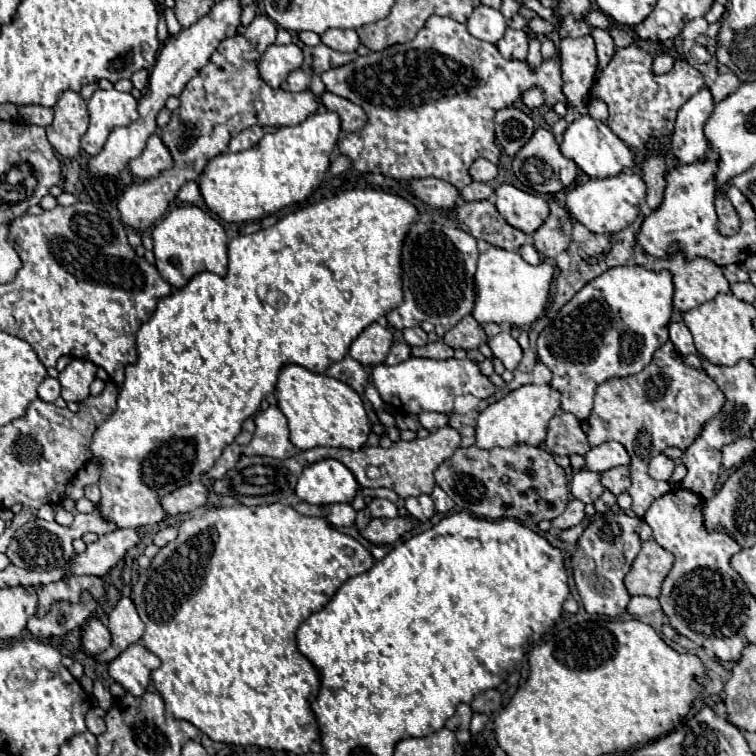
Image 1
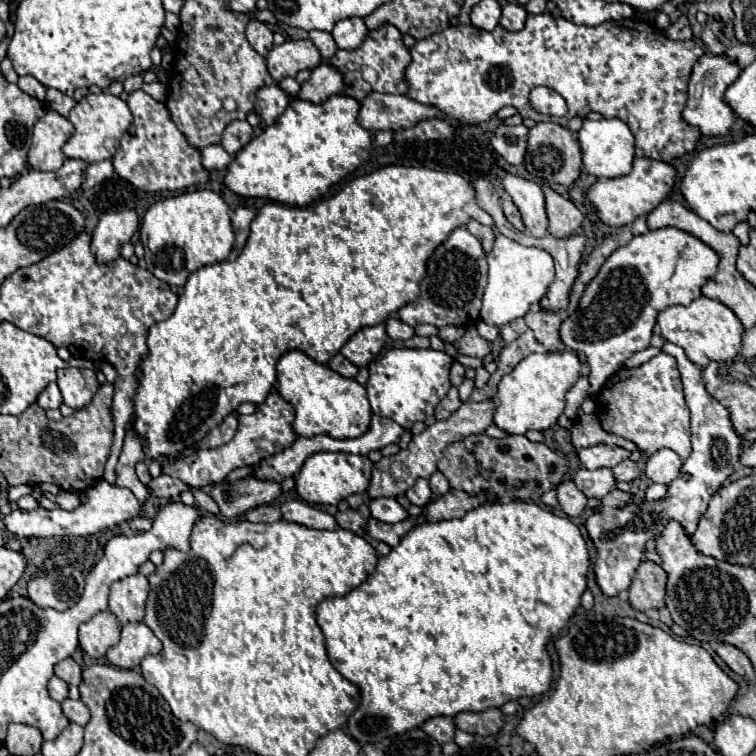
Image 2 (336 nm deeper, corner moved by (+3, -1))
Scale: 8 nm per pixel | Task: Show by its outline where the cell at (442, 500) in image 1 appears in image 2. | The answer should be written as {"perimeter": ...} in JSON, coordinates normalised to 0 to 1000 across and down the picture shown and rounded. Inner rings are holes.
{"perimeter":[[[581,622],[570,627],[570,632],[567,632],[567,643],[570,643],[570,648],[573,648],[575,656],[586,656],[589,651],[594,651],[594,638],[591,638],[591,632],[589,632]]]}

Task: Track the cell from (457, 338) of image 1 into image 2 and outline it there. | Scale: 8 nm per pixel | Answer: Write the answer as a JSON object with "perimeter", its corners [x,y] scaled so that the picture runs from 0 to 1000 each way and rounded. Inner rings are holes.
{"perimeter":[[[620,431],[620,434],[618,434],[615,444],[602,452],[602,460],[604,460],[607,468],[631,471],[631,474],[642,474],[642,471],[649,466],[647,452],[631,442],[628,431]]]}

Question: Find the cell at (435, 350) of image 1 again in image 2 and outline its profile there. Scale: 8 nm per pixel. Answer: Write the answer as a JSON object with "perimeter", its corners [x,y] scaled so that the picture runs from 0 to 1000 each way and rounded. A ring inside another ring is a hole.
{"perimeter":[[[589,431],[589,434],[581,437],[581,447],[583,447],[586,452],[602,452],[602,450],[607,450],[612,442],[615,442],[615,434],[610,434],[610,431]]]}

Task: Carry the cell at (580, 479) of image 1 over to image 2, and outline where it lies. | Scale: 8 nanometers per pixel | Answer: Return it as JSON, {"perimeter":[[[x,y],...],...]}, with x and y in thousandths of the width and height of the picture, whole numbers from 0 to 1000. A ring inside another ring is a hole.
{"perimeter":[[[769,619],[761,627],[758,638],[763,640],[763,646],[776,659],[798,659],[816,640],[816,635],[811,632],[811,622],[808,619],[790,619],[790,622],[774,622],[774,619]]]}

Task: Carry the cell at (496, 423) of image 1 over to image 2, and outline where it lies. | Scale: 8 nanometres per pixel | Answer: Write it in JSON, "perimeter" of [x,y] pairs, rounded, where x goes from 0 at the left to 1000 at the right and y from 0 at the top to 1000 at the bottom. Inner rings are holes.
{"perimeter":[[[747,460],[745,466],[726,468],[700,468],[692,474],[679,492],[665,497],[660,505],[660,519],[655,524],[655,561],[673,574],[694,574],[697,569],[724,569],[737,561],[737,553],[747,540],[747,521],[769,497],[769,471],[761,463]]]}

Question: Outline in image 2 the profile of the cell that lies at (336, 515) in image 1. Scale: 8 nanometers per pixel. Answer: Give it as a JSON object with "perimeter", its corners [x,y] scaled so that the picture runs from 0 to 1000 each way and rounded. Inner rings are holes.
{"perimeter":[[[382,661],[382,664],[374,664],[369,672],[372,672],[374,688],[380,688],[380,690],[398,693],[406,698],[422,698],[422,701],[446,698],[446,690],[438,680],[414,672],[401,661]]]}

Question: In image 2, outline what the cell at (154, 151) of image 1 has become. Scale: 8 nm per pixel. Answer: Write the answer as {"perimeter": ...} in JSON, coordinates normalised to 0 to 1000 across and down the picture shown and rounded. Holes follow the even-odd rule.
{"perimeter":[[[189,119],[171,127],[168,140],[176,151],[176,161],[168,177],[160,183],[160,193],[149,206],[152,228],[192,254],[231,254],[250,246],[271,243],[276,238],[276,225],[266,217],[263,196],[253,193],[245,177],[229,161],[221,140],[202,132]]]}

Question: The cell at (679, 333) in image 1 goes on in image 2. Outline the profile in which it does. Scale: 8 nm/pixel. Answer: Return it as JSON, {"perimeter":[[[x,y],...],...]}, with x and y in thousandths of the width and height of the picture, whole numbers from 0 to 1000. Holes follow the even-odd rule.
{"perimeter":[[[880,452],[874,460],[880,468],[896,476],[896,487],[901,492],[901,505],[906,516],[906,532],[914,542],[914,585],[917,598],[906,608],[901,627],[885,640],[885,648],[877,661],[872,664],[848,664],[848,667],[829,667],[813,677],[787,677],[776,685],[774,696],[787,717],[790,725],[790,743],[787,743],[787,762],[790,772],[803,788],[816,788],[821,780],[829,780],[837,770],[840,754],[853,735],[856,714],[866,714],[880,701],[880,690],[896,688],[903,701],[914,709],[922,698],[925,685],[933,680],[938,659],[954,646],[954,640],[970,627],[978,614],[980,601],[980,579],[972,574],[970,561],[964,556],[964,542],[951,534],[943,524],[935,521],[927,500],[927,489],[906,471],[903,460],[888,452]]]}

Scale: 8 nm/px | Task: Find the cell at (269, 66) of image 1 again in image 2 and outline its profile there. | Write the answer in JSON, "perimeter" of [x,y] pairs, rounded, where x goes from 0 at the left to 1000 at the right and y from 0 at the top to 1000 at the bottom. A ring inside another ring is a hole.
{"perimeter":[[[382,53],[382,56],[374,56],[372,61],[364,61],[356,69],[356,74],[353,74],[353,90],[356,90],[356,98],[361,101],[364,108],[369,108],[377,101],[390,101],[396,93],[406,93],[406,90],[414,93],[422,82],[425,82],[425,71],[422,71],[419,61],[411,53]]]}

